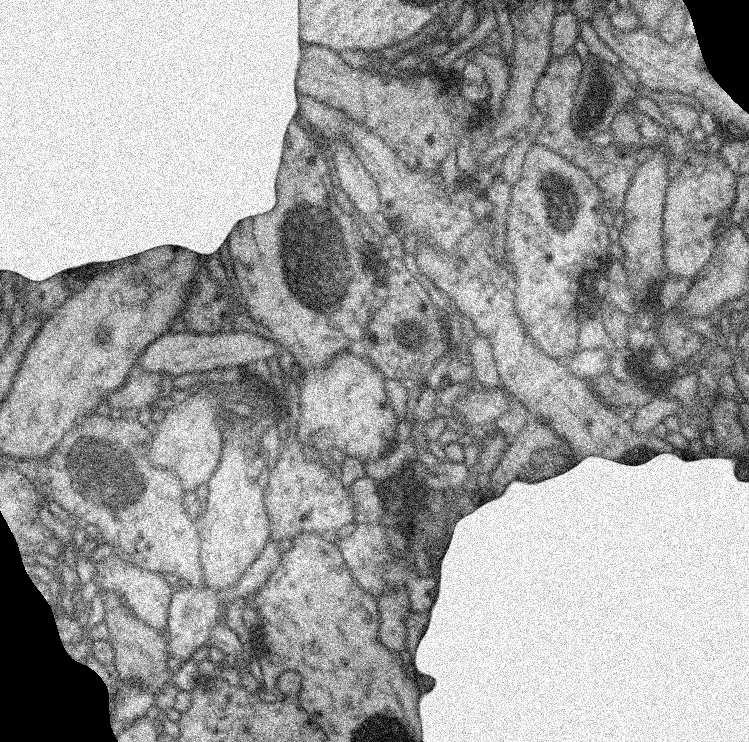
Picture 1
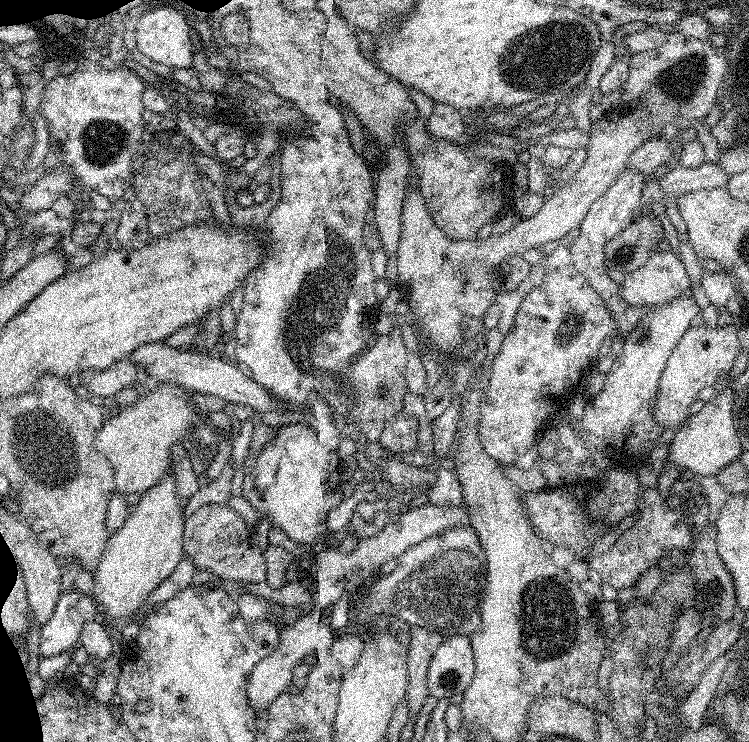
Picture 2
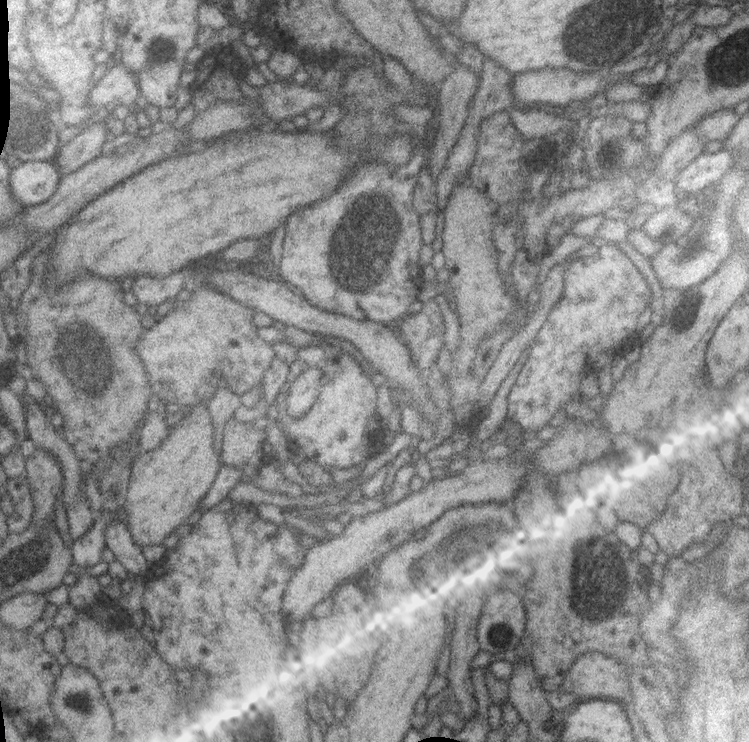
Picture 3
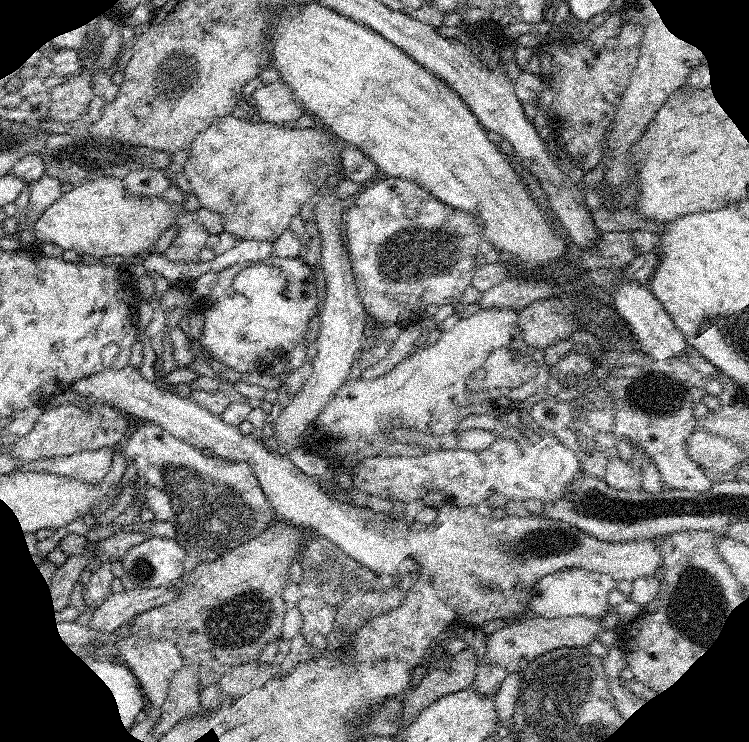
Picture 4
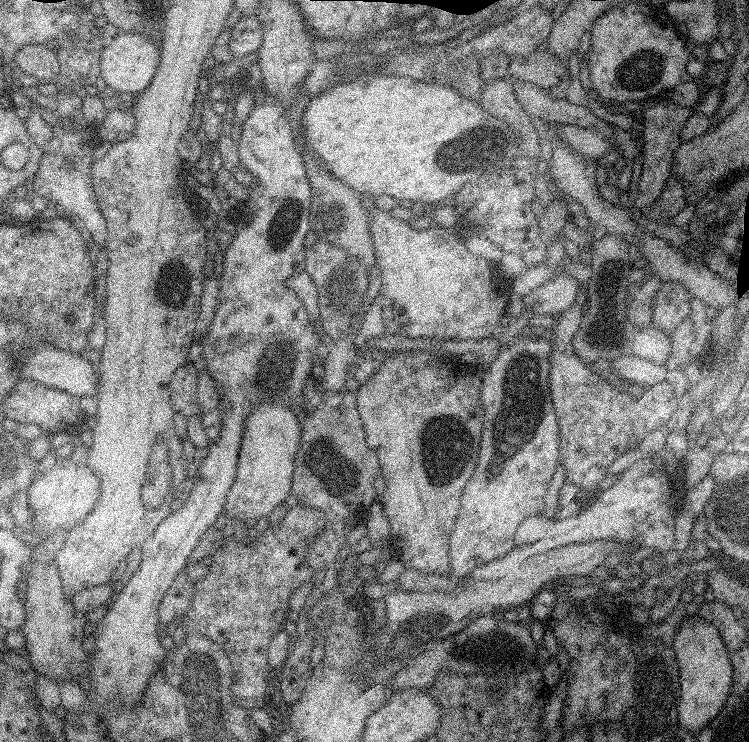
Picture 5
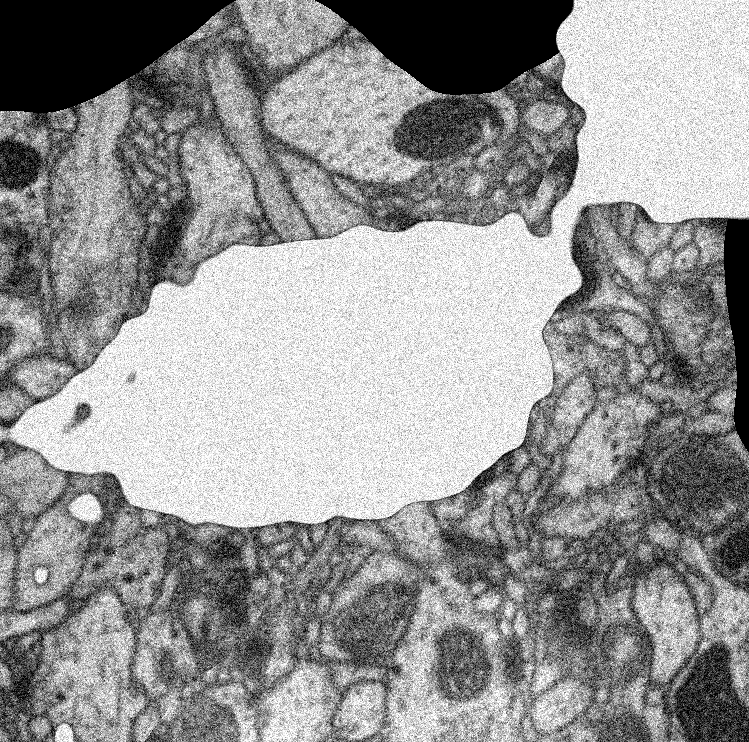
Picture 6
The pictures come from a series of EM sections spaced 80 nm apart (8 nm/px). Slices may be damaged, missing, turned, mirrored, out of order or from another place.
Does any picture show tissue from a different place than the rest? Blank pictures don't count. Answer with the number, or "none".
none

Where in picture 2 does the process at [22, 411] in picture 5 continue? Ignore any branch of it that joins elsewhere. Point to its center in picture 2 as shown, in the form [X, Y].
[108, 383]

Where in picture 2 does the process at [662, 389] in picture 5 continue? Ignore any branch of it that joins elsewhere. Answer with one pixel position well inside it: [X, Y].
[619, 206]

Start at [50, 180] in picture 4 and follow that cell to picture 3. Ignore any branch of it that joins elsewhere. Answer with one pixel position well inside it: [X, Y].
[119, 539]

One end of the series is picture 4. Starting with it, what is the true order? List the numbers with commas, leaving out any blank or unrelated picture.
4, 3, 2, 1, 6, 5

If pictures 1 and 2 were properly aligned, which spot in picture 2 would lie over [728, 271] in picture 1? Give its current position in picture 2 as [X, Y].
[700, 446]

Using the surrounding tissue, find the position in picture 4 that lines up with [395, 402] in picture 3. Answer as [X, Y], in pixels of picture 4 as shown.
[304, 364]

